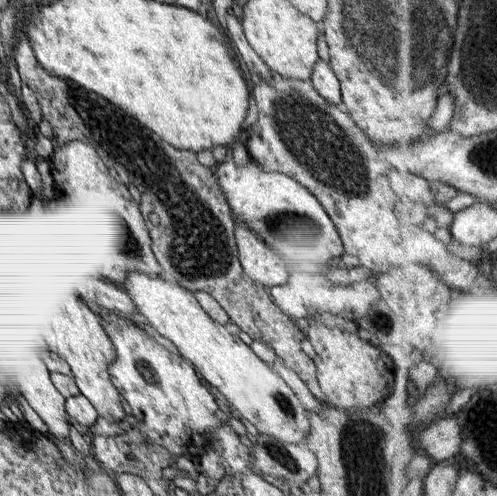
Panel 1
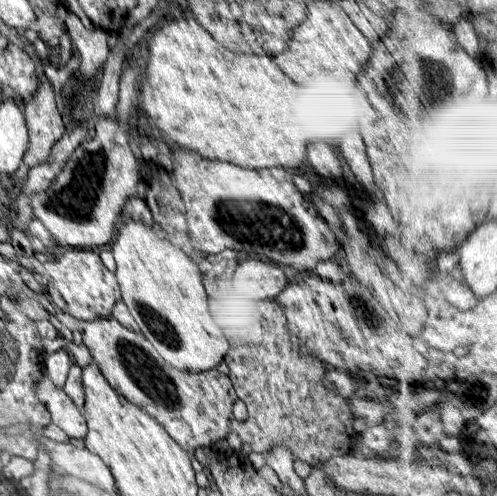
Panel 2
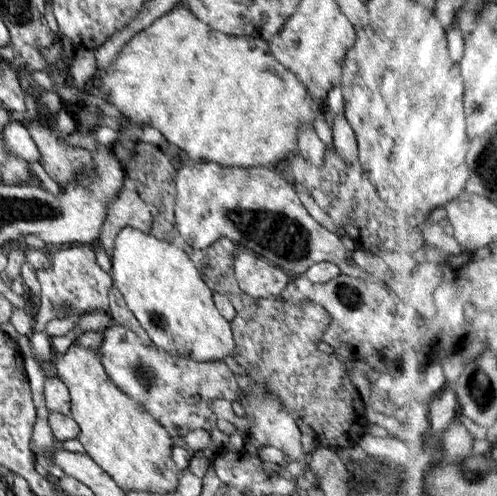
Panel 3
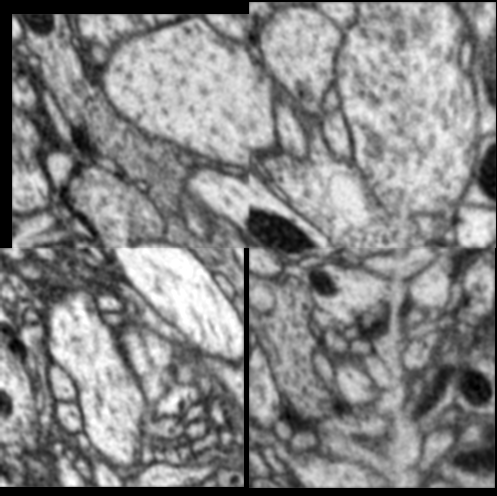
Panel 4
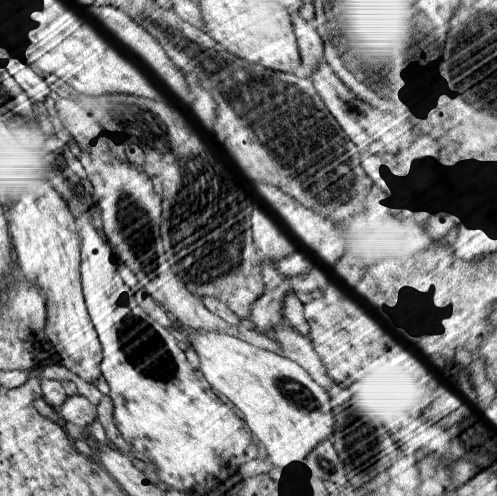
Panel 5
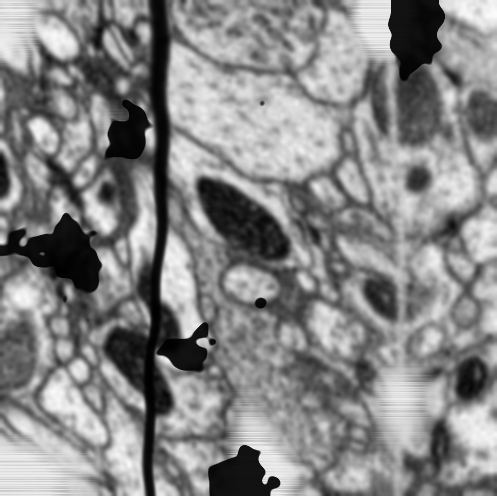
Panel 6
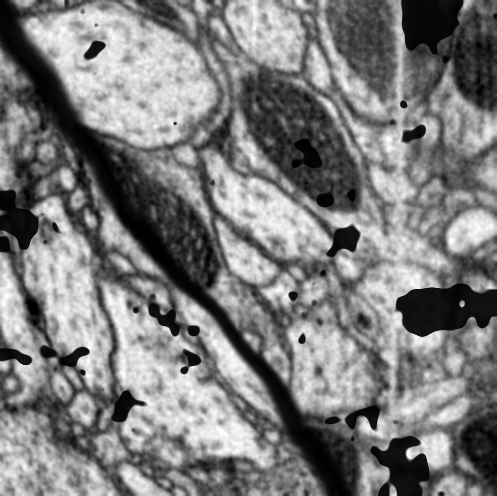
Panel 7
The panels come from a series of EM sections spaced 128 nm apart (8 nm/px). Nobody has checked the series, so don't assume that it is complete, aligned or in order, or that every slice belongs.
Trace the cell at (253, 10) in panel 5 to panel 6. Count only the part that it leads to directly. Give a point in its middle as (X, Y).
(343, 62)

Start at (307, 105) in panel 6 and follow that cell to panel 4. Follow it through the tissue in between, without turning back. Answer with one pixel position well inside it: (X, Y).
(186, 83)

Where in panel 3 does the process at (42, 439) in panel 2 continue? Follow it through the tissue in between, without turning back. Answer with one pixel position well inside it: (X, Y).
(109, 495)

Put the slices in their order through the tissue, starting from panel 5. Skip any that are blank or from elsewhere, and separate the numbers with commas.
5, 7, 1, 4, 3, 2, 6

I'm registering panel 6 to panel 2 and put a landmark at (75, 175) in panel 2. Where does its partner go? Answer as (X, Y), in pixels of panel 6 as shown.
(106, 167)

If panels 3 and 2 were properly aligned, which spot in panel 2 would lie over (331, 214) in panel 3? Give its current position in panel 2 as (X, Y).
(332, 205)

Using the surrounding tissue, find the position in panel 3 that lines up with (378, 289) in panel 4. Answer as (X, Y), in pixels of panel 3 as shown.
(390, 300)

